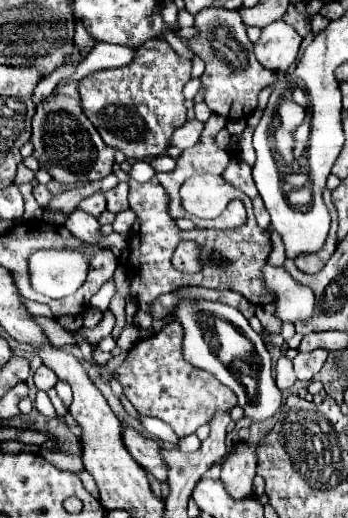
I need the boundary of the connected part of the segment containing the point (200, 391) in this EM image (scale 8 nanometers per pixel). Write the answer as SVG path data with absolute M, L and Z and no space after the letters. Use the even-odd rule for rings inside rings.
M168 321L162 331L150 339L140 339L128 351L124 363L116 369L116 379L122 385L124 397L136 407L140 415L158 417L168 423L178 437L194 433L200 425L206 425L216 411L226 411L236 405L234 393L218 383L210 373L188 365L182 359L182 325Z

